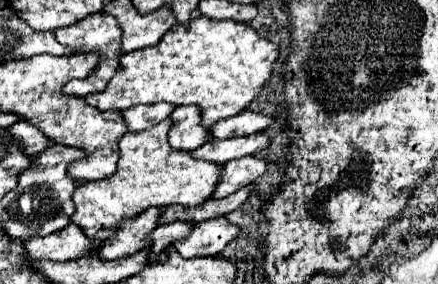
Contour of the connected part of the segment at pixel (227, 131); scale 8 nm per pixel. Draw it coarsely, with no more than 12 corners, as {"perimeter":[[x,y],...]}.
{"perimeter":[[240,112],[210,128],[212,140],[250,136],[272,126],[270,116]]}

